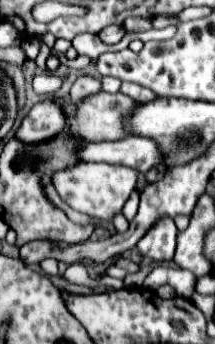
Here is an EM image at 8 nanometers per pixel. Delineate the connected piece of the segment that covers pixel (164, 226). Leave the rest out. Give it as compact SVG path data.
M170 218L160 220L154 228L150 228L150 232L138 242L138 250L160 262L160 260L172 260L174 256L174 248L176 248L176 226Z

